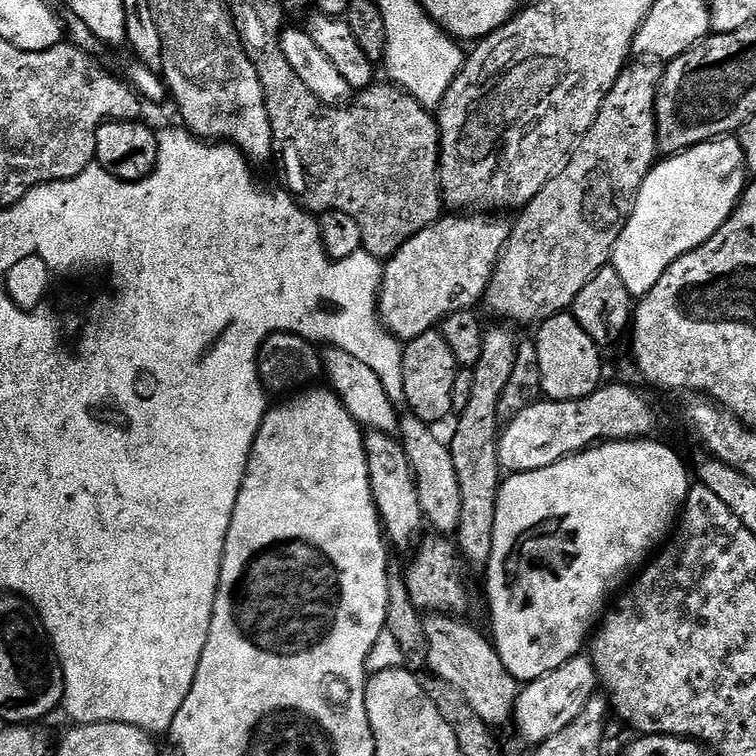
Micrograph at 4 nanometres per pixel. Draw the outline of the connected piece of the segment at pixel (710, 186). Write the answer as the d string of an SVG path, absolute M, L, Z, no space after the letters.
M729 134L714 140L707 140L693 148L681 152L679 156L669 156L652 165L648 177L638 190L636 205L628 215L626 226L612 248L611 267L618 270L618 278L626 285L626 290L634 298L646 295L664 277L664 271L678 258L690 254L702 242L706 242L736 211L736 205L746 187L746 165L744 151L739 139Z

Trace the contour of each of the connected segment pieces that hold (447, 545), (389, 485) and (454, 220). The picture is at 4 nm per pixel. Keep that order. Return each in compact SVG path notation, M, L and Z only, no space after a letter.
M440 534L426 536L415 545L416 557L409 562L408 569L404 572L404 588L408 591L407 603L413 604L424 614L439 612L464 614L460 613L468 608L468 584L464 581L464 571L466 571L464 557L451 539Z
M371 431L365 435L364 449L370 470L370 490L387 543L392 546L397 544L400 548L406 547L408 543L411 545L421 535L420 524L422 528L425 519L422 506L418 502L416 479L412 476L412 467L406 458L406 450L393 435Z
M444 214L440 219L434 221L430 226L426 226L426 230L422 230L418 234L414 234L414 238L410 238L410 242L406 242L406 246L399 248L393 256L389 256L383 265L384 276L380 279L380 298L378 301L378 311L380 314L380 322L401 342L407 342L418 338L422 334L433 331L439 325L441 320L455 312L467 312L475 309L477 305L483 301L484 292L488 289L488 283L492 277L494 266L498 262L498 258L504 249L504 243L508 241L508 233L510 231L509 221L504 221L500 214Z

